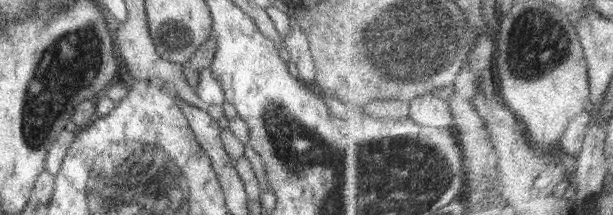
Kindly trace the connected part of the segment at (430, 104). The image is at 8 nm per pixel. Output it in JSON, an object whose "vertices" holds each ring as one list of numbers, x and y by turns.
{"vertices":[[426,94,410,103,410,117,422,125,432,125,432,127,446,128,453,127,454,112,448,100,442,96]]}

